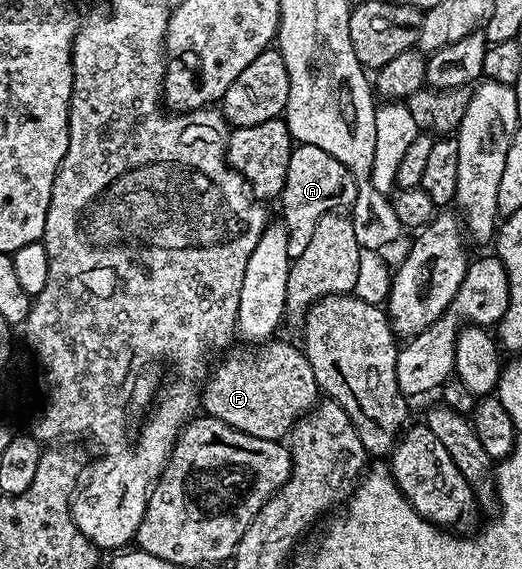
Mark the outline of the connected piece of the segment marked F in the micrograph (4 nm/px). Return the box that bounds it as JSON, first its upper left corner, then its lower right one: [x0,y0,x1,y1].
[200,340,319,441]

